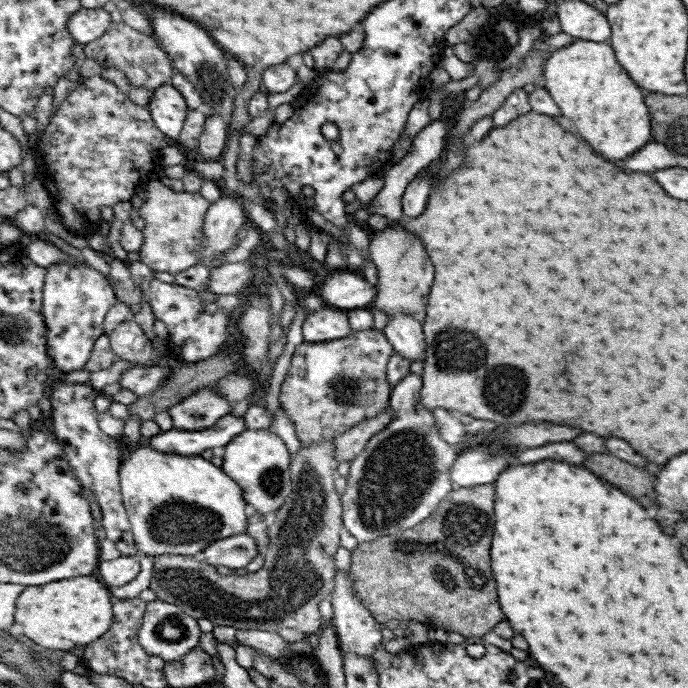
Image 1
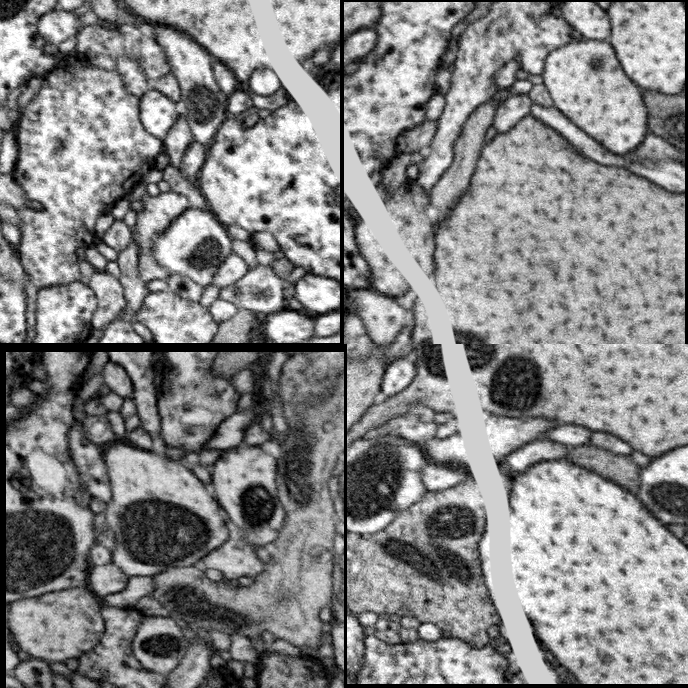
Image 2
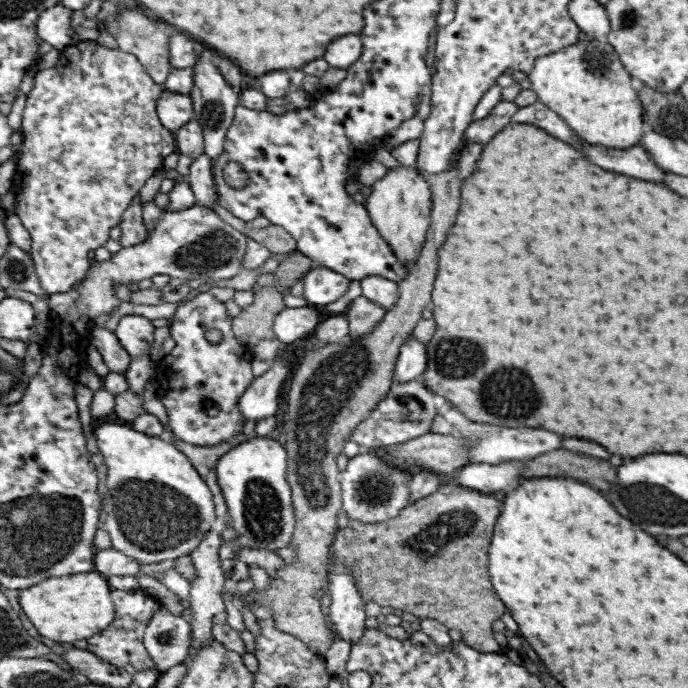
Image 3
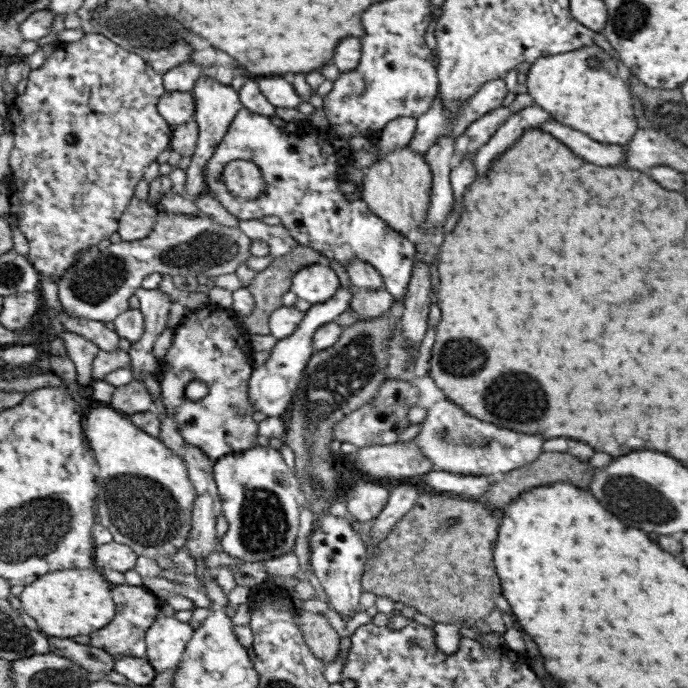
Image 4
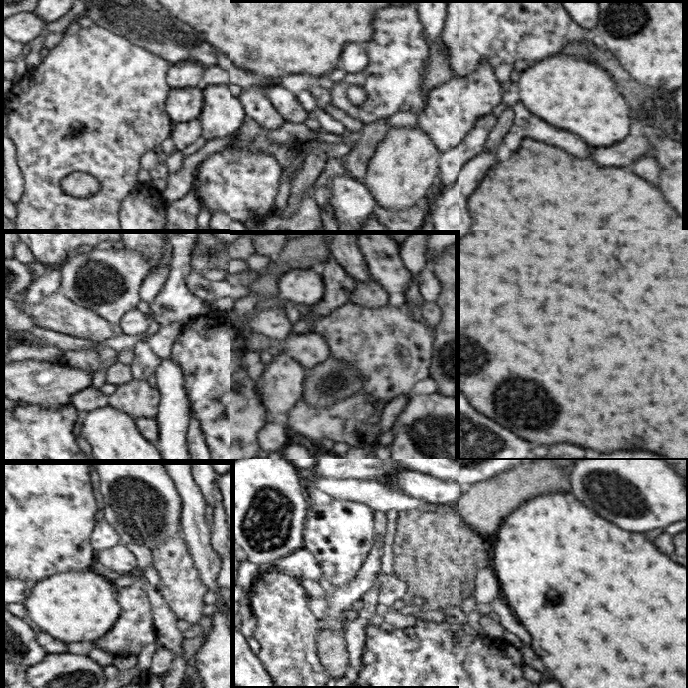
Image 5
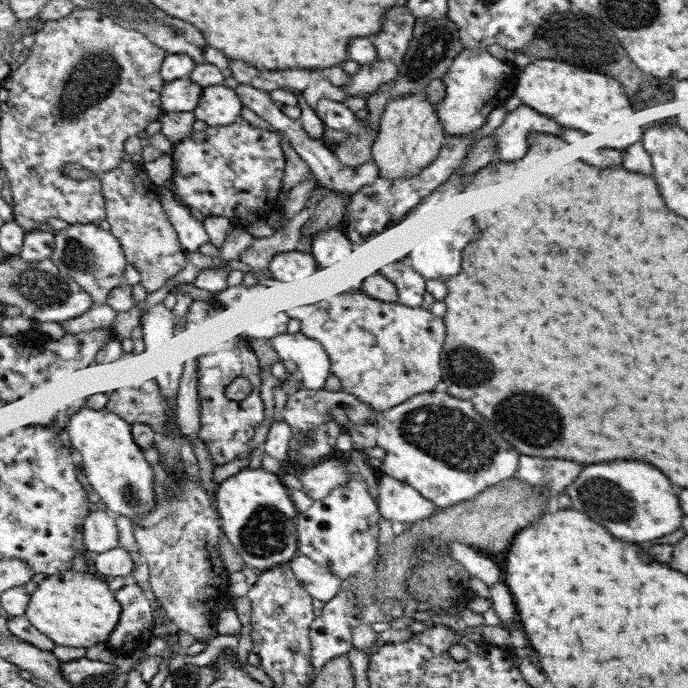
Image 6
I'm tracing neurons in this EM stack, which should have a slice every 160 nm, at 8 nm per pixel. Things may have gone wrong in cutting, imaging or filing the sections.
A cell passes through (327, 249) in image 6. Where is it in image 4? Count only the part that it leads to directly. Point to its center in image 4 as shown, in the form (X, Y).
(273, 387)

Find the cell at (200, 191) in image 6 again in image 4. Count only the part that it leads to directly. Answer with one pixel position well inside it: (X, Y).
(244, 179)

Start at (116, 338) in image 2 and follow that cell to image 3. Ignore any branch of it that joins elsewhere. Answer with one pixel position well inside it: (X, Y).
(138, 335)

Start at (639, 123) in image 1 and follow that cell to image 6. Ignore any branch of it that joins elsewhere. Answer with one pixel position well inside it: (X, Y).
(591, 102)

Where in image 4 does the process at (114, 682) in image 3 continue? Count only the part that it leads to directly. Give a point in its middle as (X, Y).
(95, 660)

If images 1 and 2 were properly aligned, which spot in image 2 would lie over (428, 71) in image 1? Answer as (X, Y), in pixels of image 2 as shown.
(444, 65)

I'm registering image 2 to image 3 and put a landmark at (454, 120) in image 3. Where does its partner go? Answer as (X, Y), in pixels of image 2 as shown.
(466, 115)

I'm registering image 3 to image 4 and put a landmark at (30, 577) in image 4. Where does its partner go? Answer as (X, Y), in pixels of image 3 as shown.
(30, 577)

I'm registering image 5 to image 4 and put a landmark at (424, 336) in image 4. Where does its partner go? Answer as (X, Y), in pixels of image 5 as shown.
(420, 341)

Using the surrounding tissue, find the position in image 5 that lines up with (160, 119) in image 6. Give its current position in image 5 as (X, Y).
(168, 127)

